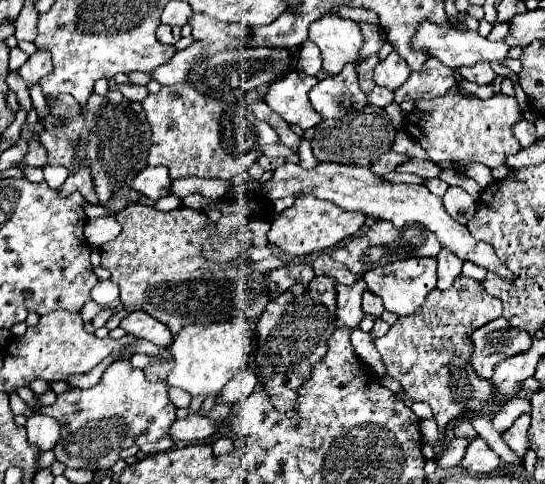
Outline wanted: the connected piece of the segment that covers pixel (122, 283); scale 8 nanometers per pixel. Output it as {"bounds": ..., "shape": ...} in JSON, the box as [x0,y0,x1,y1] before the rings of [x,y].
{"bounds":[101,205,271,337],"shape":[[[129,205],[127,209],[117,213],[117,221],[121,223],[123,231],[117,239],[105,243],[101,247],[101,265],[111,273],[111,281],[115,281],[121,289],[119,301],[127,311],[145,311],[157,321],[165,323],[173,337],[187,325],[197,323],[219,323],[229,321],[235,315],[243,315],[249,321],[261,317],[267,303],[271,301],[271,291],[267,289],[267,275],[253,269],[253,263],[245,259],[245,249],[253,247],[251,241],[251,229],[249,227],[237,227],[237,239],[243,243],[243,255],[239,259],[227,261],[227,263],[215,263],[207,257],[203,257],[203,243],[211,237],[215,237],[217,225],[207,219],[203,211],[179,207],[173,211],[157,211],[155,207],[145,205]]]}

